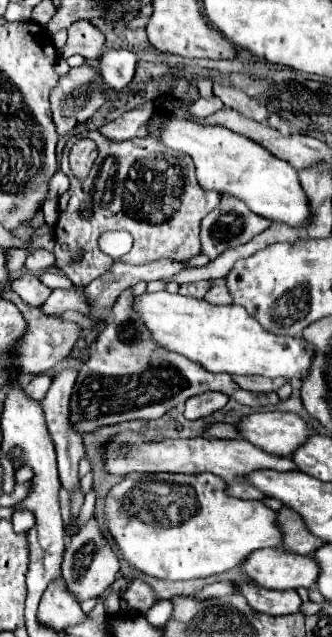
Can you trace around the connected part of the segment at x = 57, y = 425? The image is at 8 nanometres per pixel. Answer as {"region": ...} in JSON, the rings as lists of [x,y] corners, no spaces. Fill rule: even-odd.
{"region":[[[66,369],[62,373],[58,373],[54,377],[52,387],[48,389],[46,397],[40,401],[40,405],[44,407],[44,415],[46,415],[46,423],[48,423],[48,431],[52,435],[52,441],[56,445],[56,455],[58,455],[58,473],[60,473],[60,481],[64,489],[78,489],[78,461],[84,457],[84,443],[82,443],[82,435],[74,429],[72,421],[70,421],[70,395],[72,395],[72,387],[76,381],[76,369]]]}

